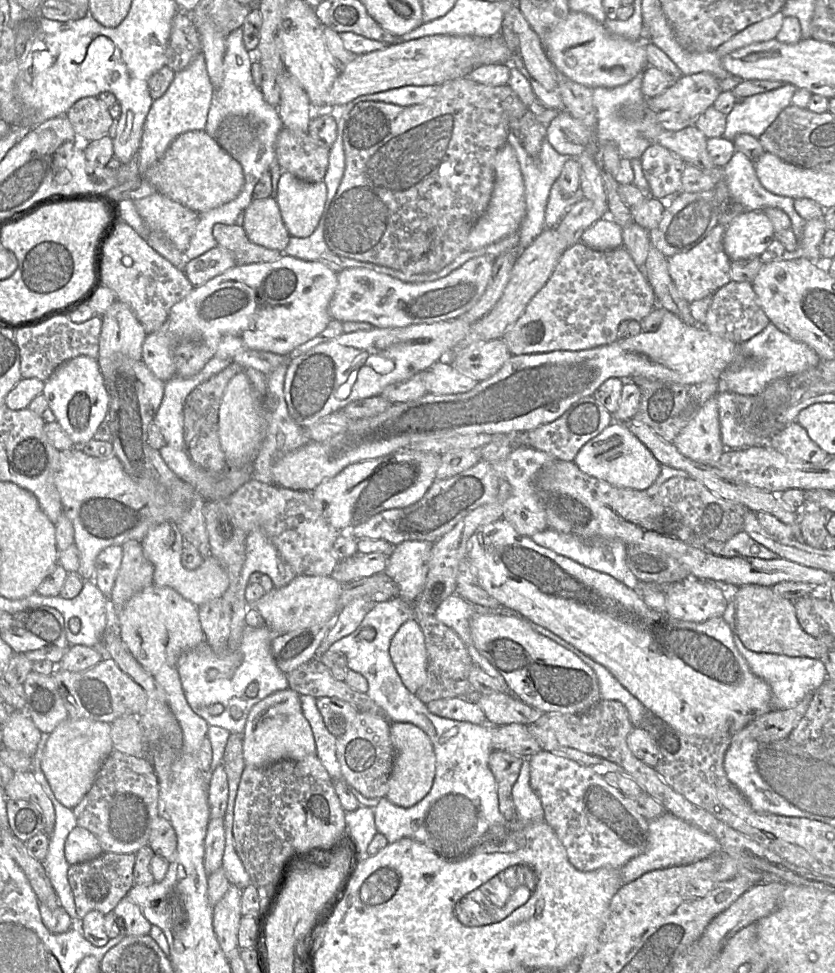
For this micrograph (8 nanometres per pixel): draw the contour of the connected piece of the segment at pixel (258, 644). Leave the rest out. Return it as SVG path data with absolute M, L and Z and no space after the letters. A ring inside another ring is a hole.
M246 626L237 650L218 654L204 643L184 652L178 660L177 669L186 700L192 710L209 724L207 737L211 742L213 754L210 768L204 772L207 789L212 772L223 764L225 746L230 733L243 735L252 707L270 694L290 688L287 674L278 668L272 655L271 642L276 635L281 634L274 633L268 626ZM252 683L256 683L259 688L255 697L247 695L247 689ZM216 703L222 704L224 710L219 715L212 715L209 707Z

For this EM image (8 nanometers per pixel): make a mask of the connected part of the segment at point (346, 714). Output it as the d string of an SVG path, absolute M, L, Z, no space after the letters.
M335 697L317 698L316 705L327 729L336 738L347 731L358 714L350 703Z

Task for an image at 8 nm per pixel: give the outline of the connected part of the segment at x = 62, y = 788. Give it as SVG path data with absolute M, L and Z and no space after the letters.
M70 717L62 721L50 734L41 758L42 772L55 798L65 807L73 809L88 793L99 769L113 750L110 723Z

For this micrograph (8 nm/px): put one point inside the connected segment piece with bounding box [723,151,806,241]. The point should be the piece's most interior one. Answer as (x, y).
(739, 173)

